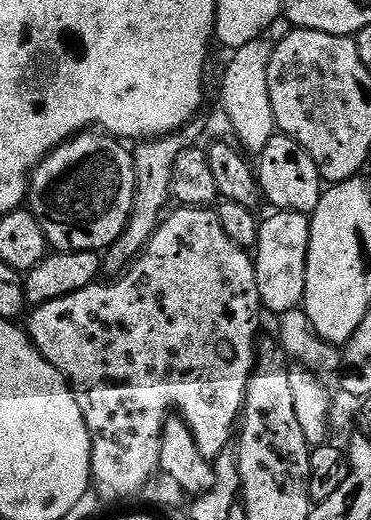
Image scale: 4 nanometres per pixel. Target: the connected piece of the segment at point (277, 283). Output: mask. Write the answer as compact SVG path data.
M274 210L260 220L261 228L255 248L257 284L262 308L273 317L300 308L307 289L307 249L311 241L310 216L298 211Z

